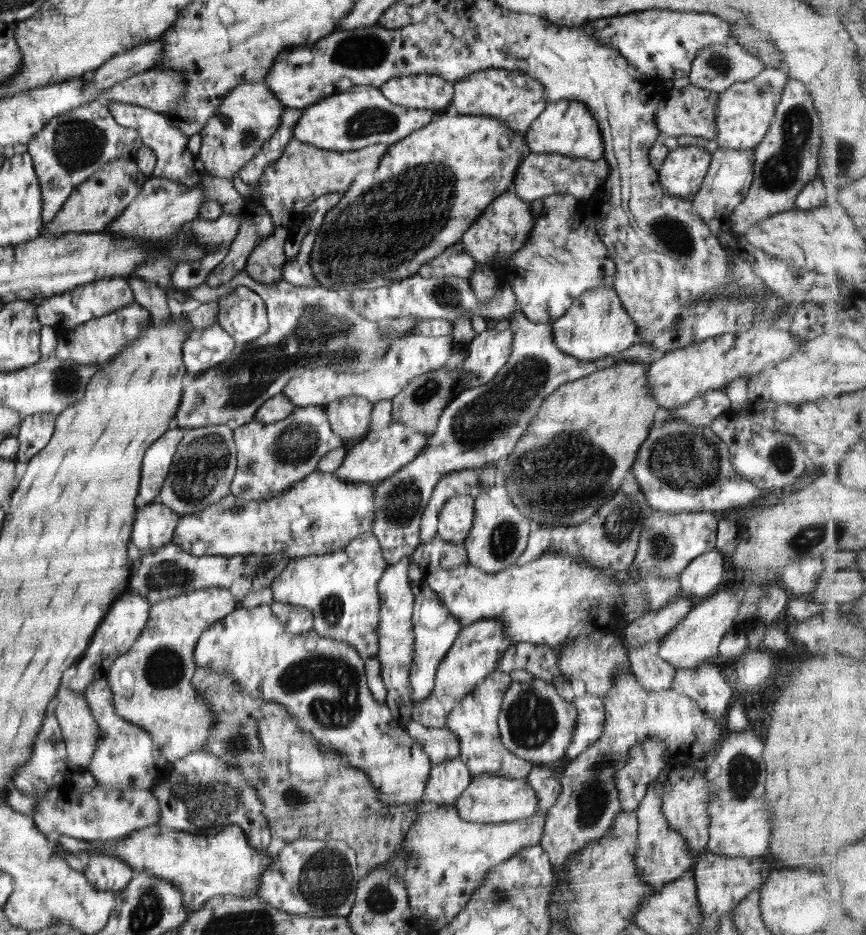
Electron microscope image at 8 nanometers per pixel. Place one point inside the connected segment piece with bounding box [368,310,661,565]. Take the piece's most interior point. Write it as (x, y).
(479, 425)

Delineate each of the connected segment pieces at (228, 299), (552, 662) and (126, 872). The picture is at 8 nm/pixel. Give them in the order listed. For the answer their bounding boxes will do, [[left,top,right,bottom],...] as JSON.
[[217,286,267,346],[496,642,562,682],[82,853,133,896]]

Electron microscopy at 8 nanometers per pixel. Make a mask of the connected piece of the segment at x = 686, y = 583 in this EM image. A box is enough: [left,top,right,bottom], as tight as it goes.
[678,550,726,602]

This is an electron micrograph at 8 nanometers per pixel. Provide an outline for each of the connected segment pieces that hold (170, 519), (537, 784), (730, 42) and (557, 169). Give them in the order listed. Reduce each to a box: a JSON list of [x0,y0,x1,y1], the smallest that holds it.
[[130,502,179,556],[527,764,560,816],[688,35,765,93],[511,153,608,202]]

